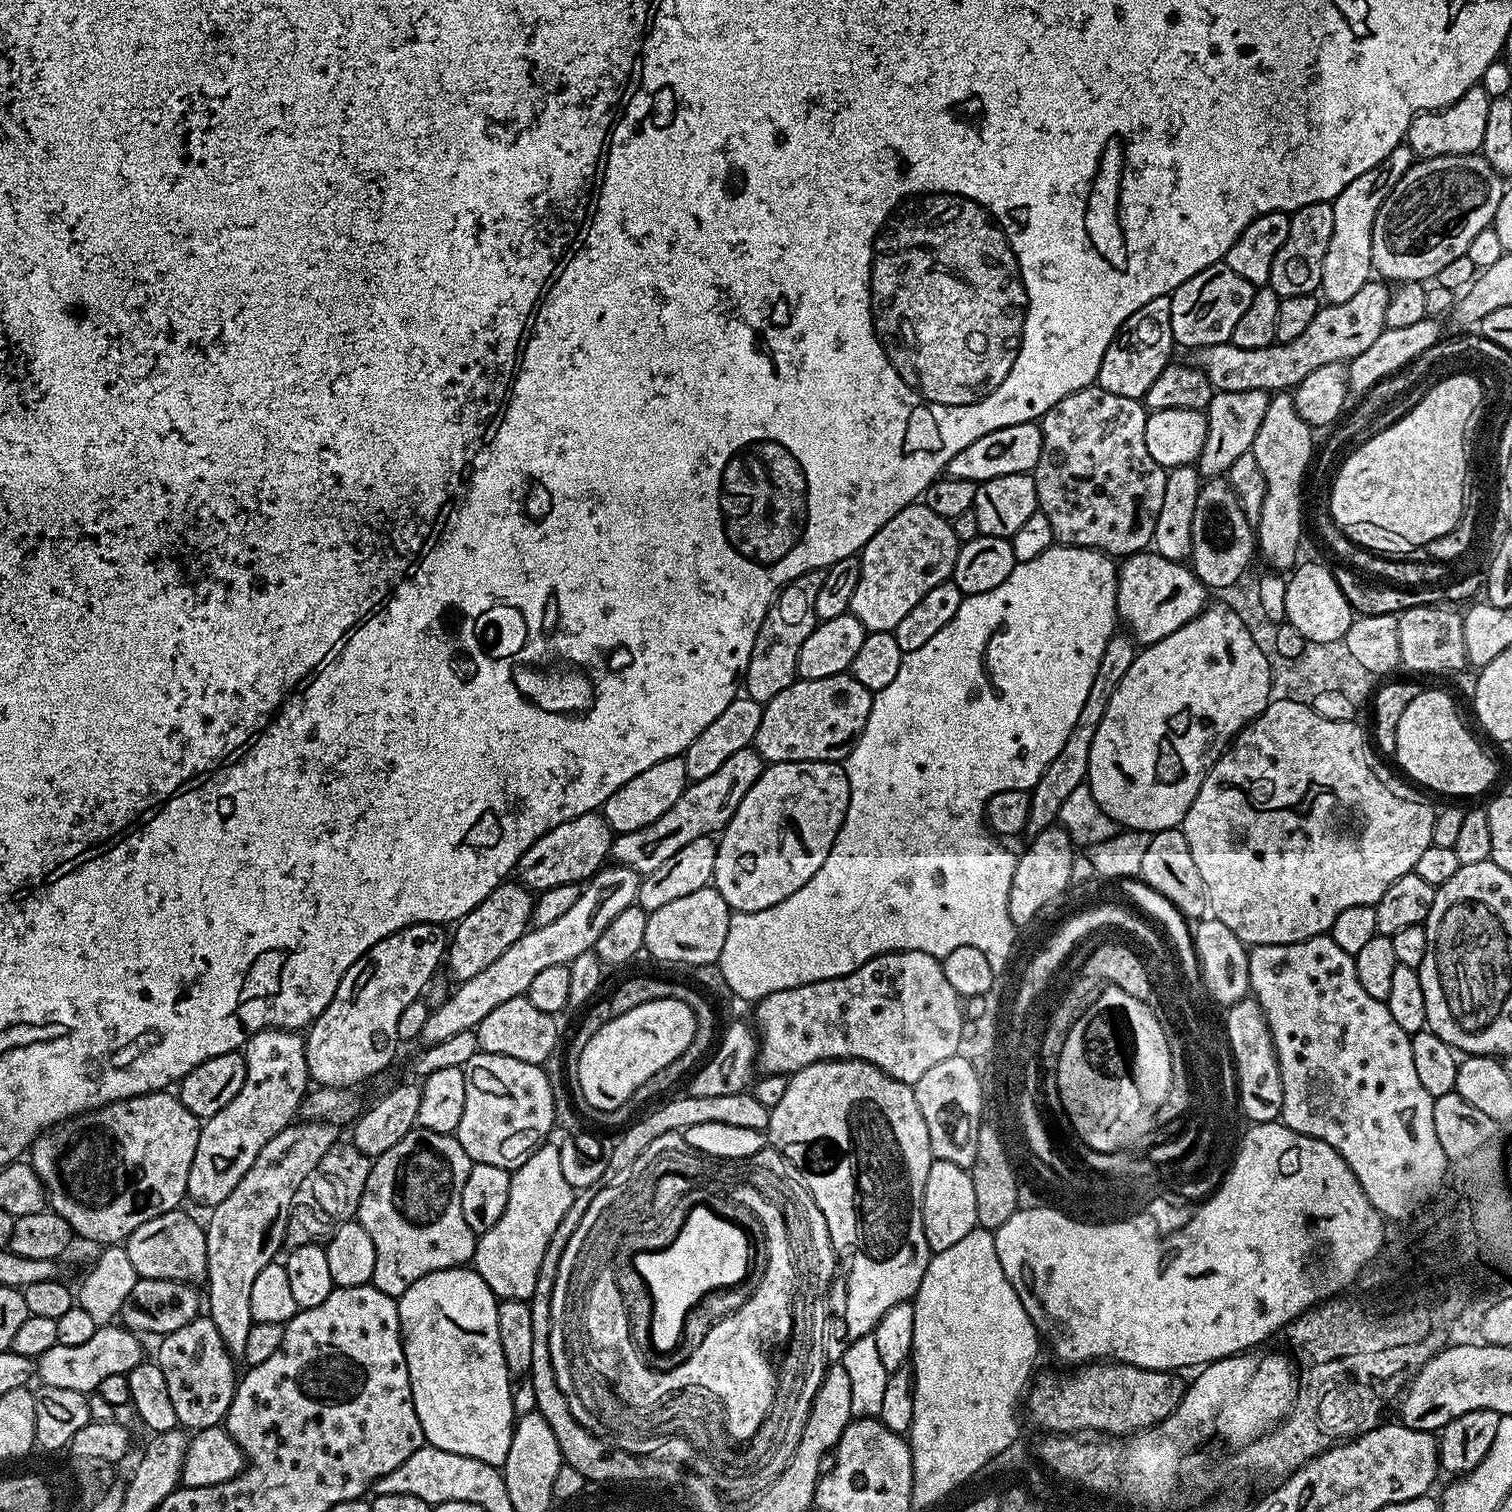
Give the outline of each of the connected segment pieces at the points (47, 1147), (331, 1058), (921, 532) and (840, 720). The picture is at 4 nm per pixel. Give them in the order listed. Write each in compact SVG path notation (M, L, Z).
M168 1090L147 1092L129 1100L103 1104L92 1112L81 1112L41 1132L30 1149L30 1163L44 1184L47 1207L66 1218L77 1237L89 1236L100 1246L116 1246L142 1223L179 1209L182 1202L185 1203L190 1162L194 1162L194 1150L198 1150L200 1125L197 1116L182 1106L179 1095Z
M415 924L382 938L382 942L370 946L370 950L366 950L366 954L362 954L362 958L358 958L358 962L354 962L350 970L346 970L342 982L338 982L334 998L330 998L330 1006L322 1010L320 1017L306 1032L304 1049L308 1074L317 1085L349 1090L348 1088L386 1071L391 1066L398 1048L398 1020L406 1006L421 999L420 991L431 982L436 967L439 964L441 967L449 943L449 933L441 925Z
M922 502L907 504L860 549L860 577L858 586L854 586L854 598L850 598L851 615L862 622L865 633L895 633L898 622L922 602L929 590L951 581L960 545L949 520L934 514Z
M848 672L830 678L793 680L782 694L764 705L762 722L754 747L768 764L782 762L843 761L852 753L866 722L870 718L873 693Z

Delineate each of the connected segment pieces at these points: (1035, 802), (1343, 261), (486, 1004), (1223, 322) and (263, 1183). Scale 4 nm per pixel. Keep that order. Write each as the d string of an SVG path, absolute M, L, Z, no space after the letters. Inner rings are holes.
M1114 634L1102 650L1102 658L1098 662L1098 674L1094 674L1094 682L1090 686L1090 694L1086 694L1086 702L1082 705L1082 714L1078 714L1078 722L1074 722L1074 730L1070 730L1070 738L1066 738L1066 746L1058 750L1058 758L1050 762L1038 778L1038 782L1030 790L1030 818L1026 818L1026 826L1023 830L1025 837L1031 838L1042 834L1042 830L1053 827L1060 819L1062 802L1072 793L1079 784L1085 783L1088 779L1088 763L1090 762L1090 746L1094 742L1094 734L1098 730L1098 722L1102 722L1102 714L1106 714L1106 706L1110 706L1110 698L1114 690L1118 690L1118 682L1126 670L1134 662L1138 645L1131 635Z
M1407 143L1399 144L1378 166L1366 170L1342 194L1331 201L1334 210L1334 234L1330 234L1330 247L1326 250L1326 262L1322 262L1322 282L1319 291L1324 292L1323 299L1329 304L1347 302L1353 294L1358 294L1368 280L1373 279L1372 251L1374 250L1374 218L1382 210L1382 202L1398 186L1402 174L1414 163L1411 148Z
M618 863L601 868L591 880L583 885L578 902L574 902L574 906L570 906L570 910L566 910L566 914L562 914L562 918L558 918L558 922L550 922L550 926L542 928L533 927L525 932L522 938L518 938L518 942L514 942L514 946L510 946L499 958L490 962L490 966L486 966L486 970L482 970L482 974L474 974L474 978L459 981L455 985L456 993L449 1000L429 1011L419 1039L425 1045L437 1044L446 1042L446 1038L454 1038L454 1034L462 1034L475 1029L476 1025L482 1022L482 1018L486 1018L486 1014L490 1014L490 1010L494 1010L494 1006L502 1006L502 1002L510 1002L510 998L525 995L530 982L534 982L534 977L541 970L546 970L546 966L569 965L574 958L578 958L578 954L595 949L598 938L602 938L602 930L606 930L606 926L610 926L610 922L614 922L614 918L618 918L618 914L622 914L622 910L636 904L636 895L640 889L641 879L641 873L623 868Z
M1225 262L1206 266L1194 278L1182 282L1172 291L1170 302L1170 326L1172 338L1189 350L1229 343L1234 334L1234 326L1249 309L1257 289L1251 282L1236 274Z
M303 1121L288 1125L270 1142L266 1142L240 1183L235 1186L230 1195L211 1209L212 1214L205 1225L208 1270L206 1306L207 1309L208 1306L210 1308L209 1319L216 1325L223 1344L227 1346L233 1357L243 1357L250 1326L254 1323L250 1314L250 1295L254 1279L266 1265L275 1261L278 1250L283 1249L289 1214L298 1198L299 1190L315 1173L322 1155L339 1141L337 1126L338 1124L333 1121Z

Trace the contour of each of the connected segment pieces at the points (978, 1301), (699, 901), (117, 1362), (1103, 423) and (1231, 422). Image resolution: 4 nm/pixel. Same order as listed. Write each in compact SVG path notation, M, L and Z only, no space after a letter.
M974 1227L966 1238L961 1238L950 1246L950 1250L942 1250L935 1253L929 1259L926 1266L926 1274L918 1286L916 1295L911 1301L914 1306L914 1338L912 1339L912 1354L910 1357L910 1367L916 1375L916 1385L914 1386L914 1422L910 1433L910 1447L912 1450L912 1506L913 1509L928 1508L931 1504L939 1502L943 1496L948 1496L959 1484L964 1484L975 1477L976 1472L994 1458L996 1454L1006 1450L1018 1440L1016 1434L1016 1403L1021 1403L1026 1389L1029 1387L1030 1379L1028 1375L1032 1372L1032 1363L1036 1360L1036 1351L1042 1348L1042 1340L1038 1335L1034 1322L1030 1314L1026 1314L1026 1306L1018 1298L1014 1286L1006 1278L1002 1270L1002 1262L998 1262L998 1250L996 1249L996 1237L987 1228Z
M715 886L694 890L694 894L685 894L682 898L662 906L662 910L648 913L644 948L654 959L665 960L668 964L686 964L686 966L715 964L722 954L722 946L726 942L726 930L730 930L731 917L732 912L728 904Z
M120 1326L97 1327L94 1338L82 1342L82 1346L62 1346L57 1343L46 1350L46 1354L36 1360L36 1376L46 1388L95 1393L105 1378L111 1378L114 1374L127 1376L129 1370L142 1363L140 1340L137 1333Z
M1083 388L1050 406L1038 423L1042 434L1042 454L1038 458L1036 503L1050 522L1053 541L1069 548L1093 548L1113 558L1127 558L1143 552L1152 543L1158 510L1162 510L1162 494L1166 494L1168 472L1150 458L1146 450L1148 412L1134 398L1110 394L1105 388Z
M1230 390L1229 392L1213 391L1212 400L1209 402L1206 409L1206 415L1208 417L1206 442L1202 446L1198 461L1198 471L1201 477L1223 477L1231 470L1231 466L1242 454L1252 451L1252 443L1258 434L1258 430L1262 426L1262 418L1266 418L1269 399L1269 393L1263 392L1262 390Z

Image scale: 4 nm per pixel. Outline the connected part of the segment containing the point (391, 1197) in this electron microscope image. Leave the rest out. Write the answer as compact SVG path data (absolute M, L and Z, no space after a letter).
M421 1127L410 1131L400 1142L390 1147L390 1150L386 1150L385 1153L373 1159L370 1178L366 1180L366 1190L362 1190L362 1202L355 1215L355 1219L370 1234L370 1240L374 1242L376 1258L374 1260L374 1274L370 1281L373 1288L382 1290L382 1294L387 1296L398 1298L406 1290L410 1290L410 1286L414 1286L414 1282L418 1282L418 1278L426 1278L426 1274L434 1274L438 1270L463 1268L475 1257L478 1234L470 1228L469 1223L466 1222L466 1214L462 1212L462 1186L466 1186L466 1178L470 1174L472 1165L471 1158L466 1154L466 1150L462 1150L455 1135L446 1132L431 1132Z

